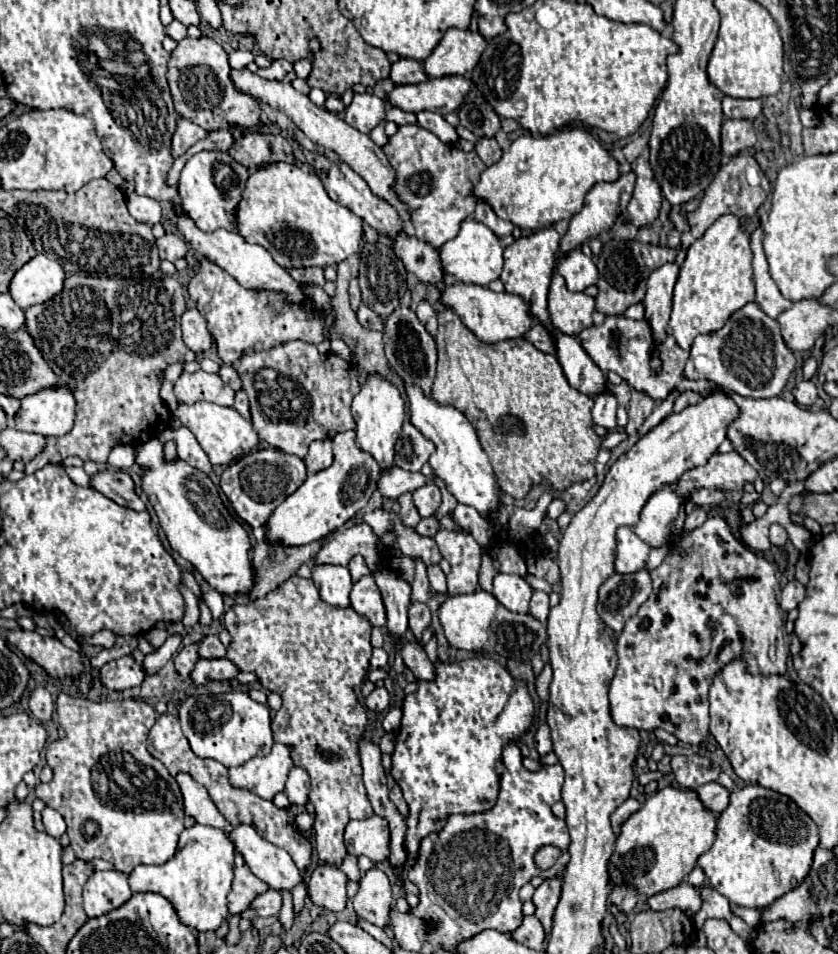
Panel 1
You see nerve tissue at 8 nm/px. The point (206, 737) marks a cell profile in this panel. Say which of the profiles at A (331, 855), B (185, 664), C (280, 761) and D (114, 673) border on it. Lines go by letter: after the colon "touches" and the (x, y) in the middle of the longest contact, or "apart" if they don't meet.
A: touches (271, 728)
B: apart
C: touches (253, 757)
D: apart

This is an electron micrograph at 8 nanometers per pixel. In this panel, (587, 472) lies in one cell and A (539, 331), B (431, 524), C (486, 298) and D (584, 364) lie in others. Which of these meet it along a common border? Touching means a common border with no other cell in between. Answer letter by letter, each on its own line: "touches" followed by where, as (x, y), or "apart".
A: touches (539, 349)
B: apart
C: touches (475, 334)
D: touches (568, 381)

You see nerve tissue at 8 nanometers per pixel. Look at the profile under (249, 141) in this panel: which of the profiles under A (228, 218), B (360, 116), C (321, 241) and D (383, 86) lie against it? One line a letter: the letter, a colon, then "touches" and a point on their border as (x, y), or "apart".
A: touches (237, 161)
B: apart
C: touches (262, 167)
D: apart

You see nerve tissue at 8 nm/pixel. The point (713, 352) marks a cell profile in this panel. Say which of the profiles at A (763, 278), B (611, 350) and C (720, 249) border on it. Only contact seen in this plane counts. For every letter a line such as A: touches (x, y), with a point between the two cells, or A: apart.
A: touches (764, 311)
B: touches (698, 379)
C: touches (723, 326)

